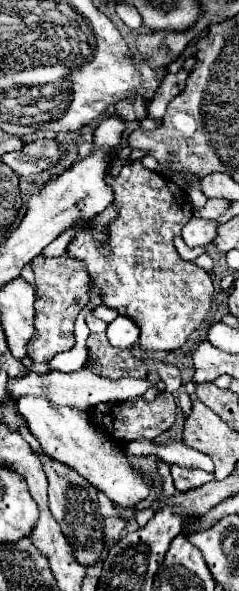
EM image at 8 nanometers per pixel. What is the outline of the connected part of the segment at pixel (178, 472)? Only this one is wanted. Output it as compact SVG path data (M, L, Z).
M172 465L172 479L174 479L174 487L178 491L184 491L184 489L194 489L194 487L200 487L208 481L212 481L212 473L206 473L202 469L186 469L186 467L180 467L180 465Z

